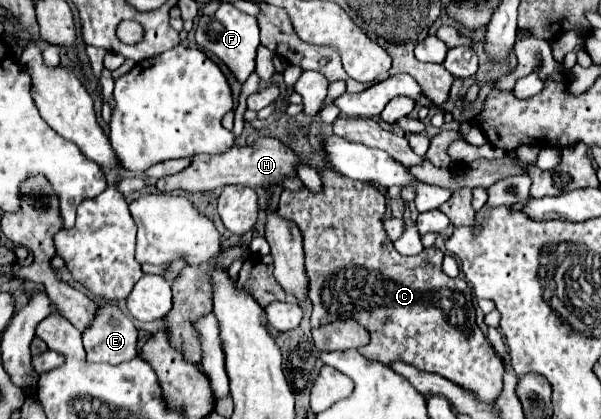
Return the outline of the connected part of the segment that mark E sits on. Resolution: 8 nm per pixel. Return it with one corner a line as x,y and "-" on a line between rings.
102,304
82,336
86,362
122,364
138,354
138,330
132,318
120,312
116,304

